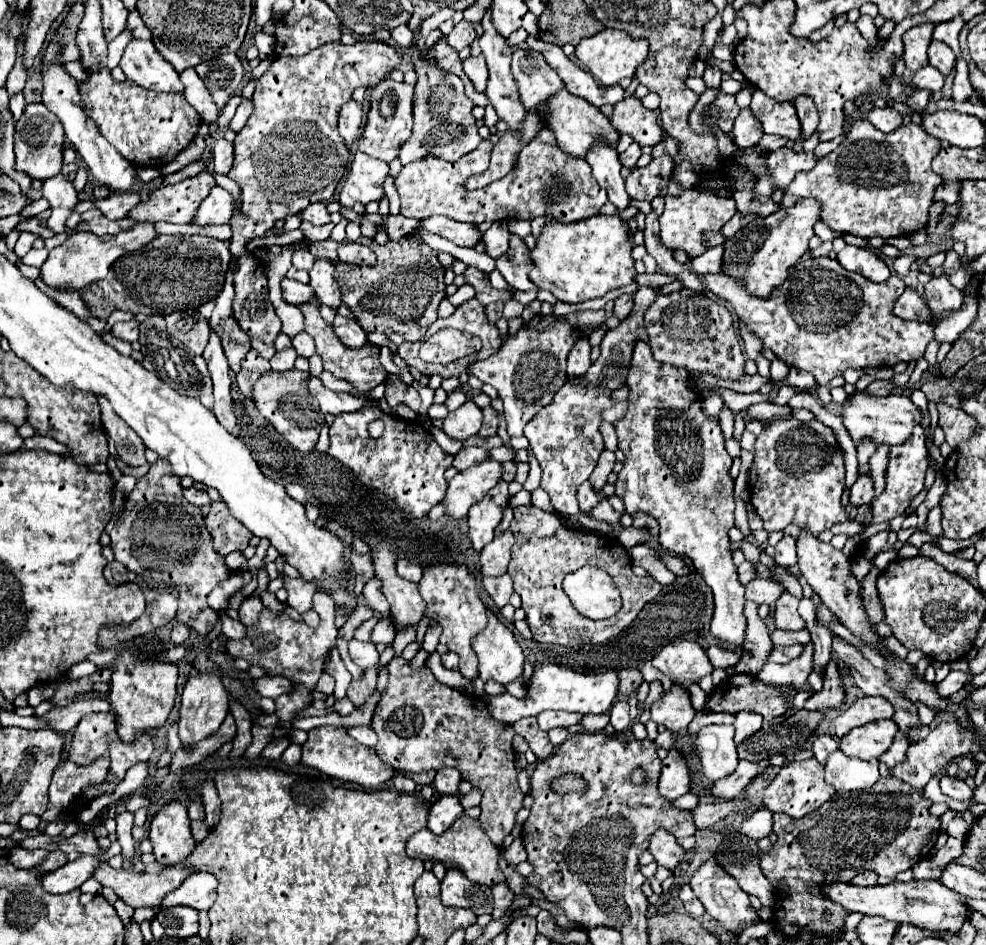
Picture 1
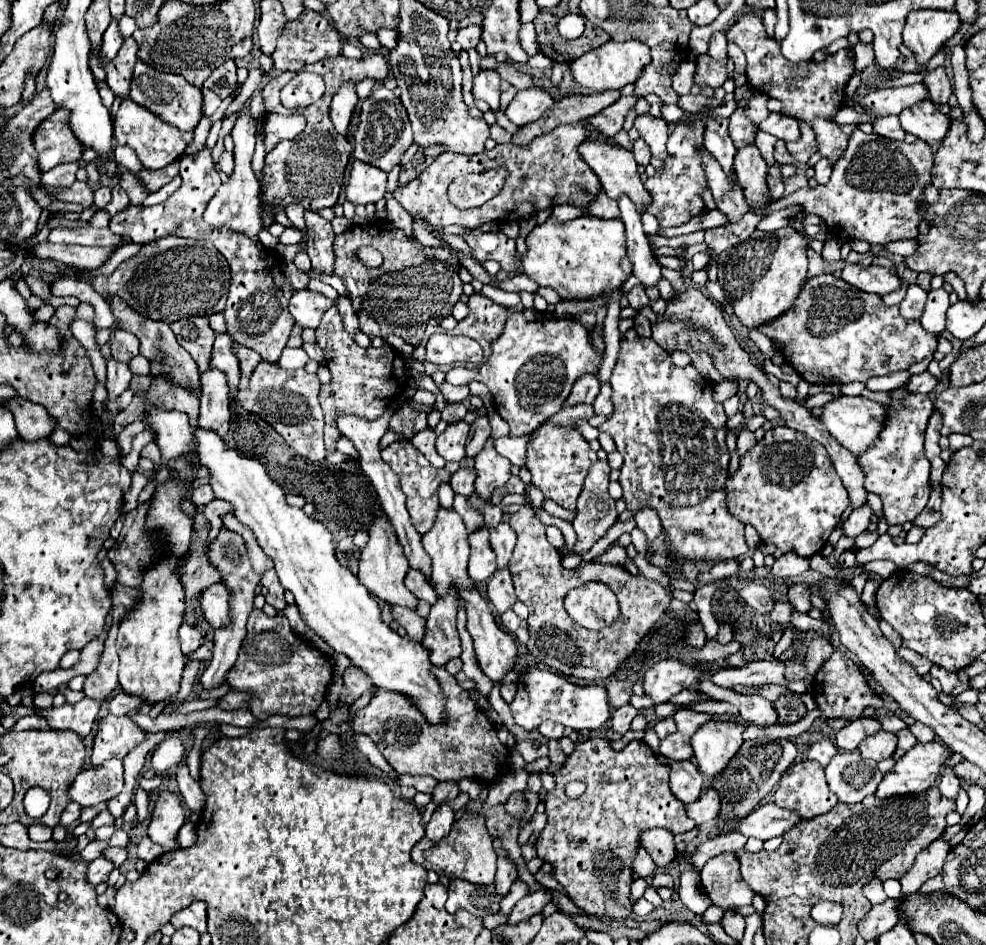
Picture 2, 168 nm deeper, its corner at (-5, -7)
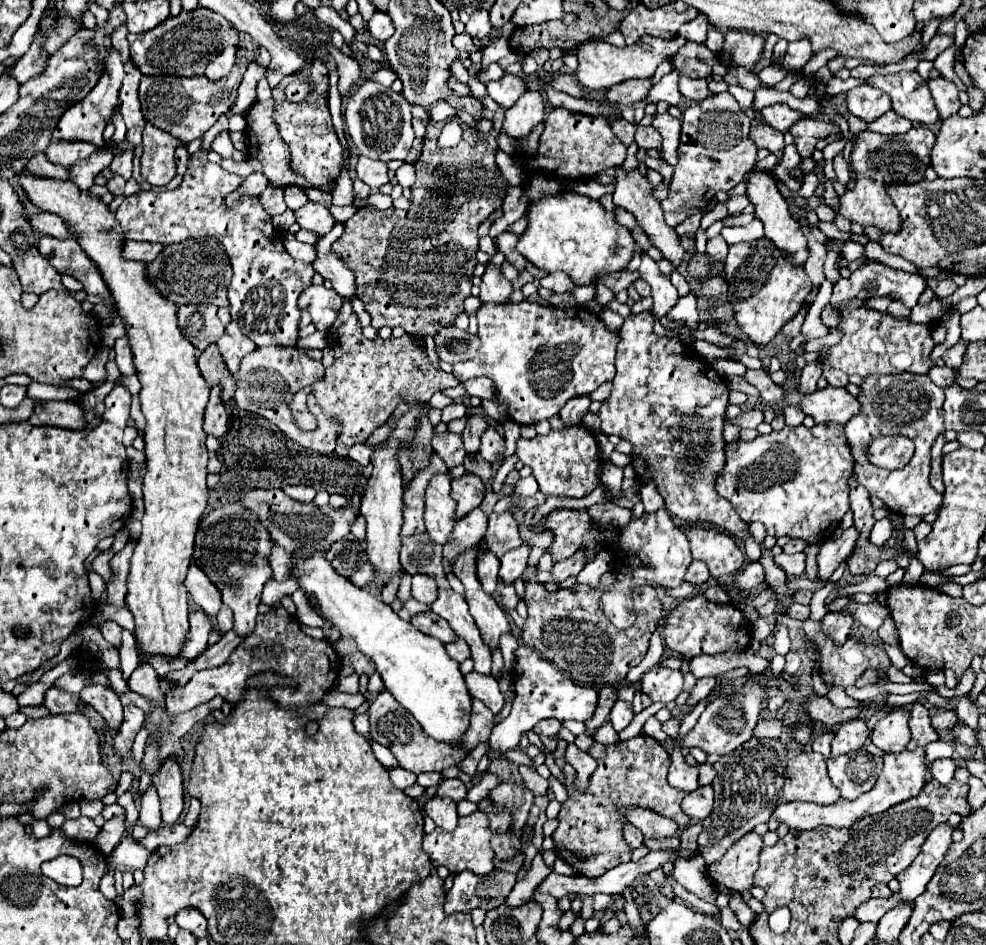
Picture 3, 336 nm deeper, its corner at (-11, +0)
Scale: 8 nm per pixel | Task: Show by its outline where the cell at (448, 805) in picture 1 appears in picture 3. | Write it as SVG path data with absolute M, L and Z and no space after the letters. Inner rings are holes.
M434 797L426 803L424 807L426 815L442 829L454 831L458 823L458 813L456 813L456 803L450 797Z

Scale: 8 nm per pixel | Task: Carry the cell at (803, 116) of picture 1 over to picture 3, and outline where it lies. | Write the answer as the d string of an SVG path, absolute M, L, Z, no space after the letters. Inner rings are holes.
M802 117L794 127L790 127L790 133L794 137L794 145L800 153L800 157L812 157L818 139L824 139L828 133L838 131L834 123L818 121L812 117Z

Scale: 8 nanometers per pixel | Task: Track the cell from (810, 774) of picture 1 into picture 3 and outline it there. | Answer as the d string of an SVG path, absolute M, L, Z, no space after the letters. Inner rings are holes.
M804 751L786 761L782 795L786 801L812 801L818 805L840 799L840 791L826 773L824 757L814 751Z

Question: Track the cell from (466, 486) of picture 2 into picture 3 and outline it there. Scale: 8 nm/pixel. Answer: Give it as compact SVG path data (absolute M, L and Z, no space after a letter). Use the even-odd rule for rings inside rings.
M464 473L458 479L452 479L452 497L458 503L456 517L464 517L468 511L476 509L486 495L486 487L482 479L474 473Z

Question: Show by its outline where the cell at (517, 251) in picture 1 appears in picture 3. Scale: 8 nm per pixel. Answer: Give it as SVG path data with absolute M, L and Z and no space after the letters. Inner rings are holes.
M596 285L576 286L570 293L572 293L572 297L574 297L578 305L585 305L590 299L594 299Z

